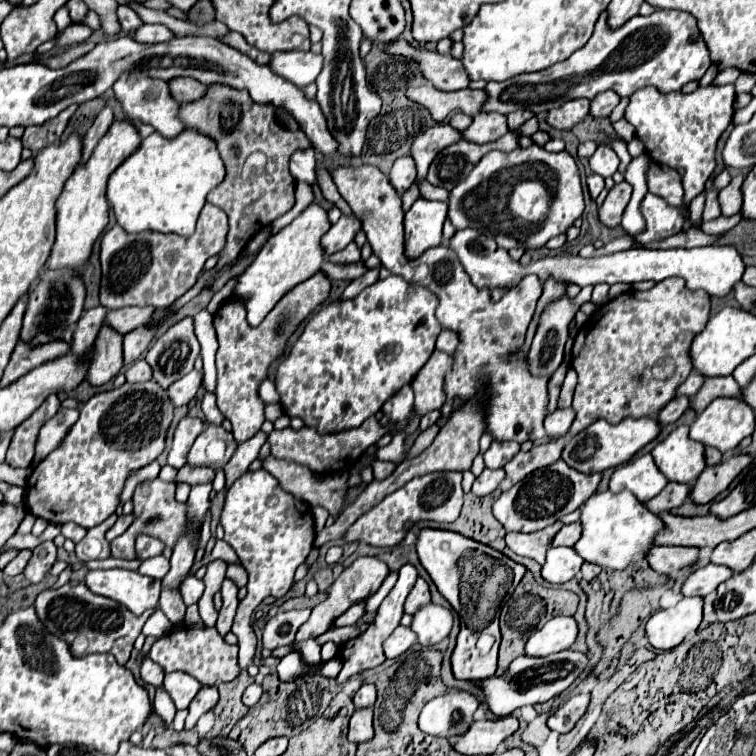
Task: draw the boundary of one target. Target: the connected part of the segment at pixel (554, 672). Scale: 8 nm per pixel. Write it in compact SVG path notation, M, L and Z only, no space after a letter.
M564 650L554 656L546 658L530 658L530 656L518 656L502 676L490 676L486 680L480 680L480 704L486 706L492 714L496 716L508 716L514 710L522 706L534 706L540 702L546 702L560 692L564 692L576 678L578 674L588 666L588 658L582 652L574 650Z

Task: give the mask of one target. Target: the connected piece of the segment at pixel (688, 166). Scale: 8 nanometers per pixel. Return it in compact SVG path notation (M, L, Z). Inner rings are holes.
M706 86L690 94L670 92L662 96L654 88L642 88L630 96L624 118L636 128L636 136L644 142L646 154L670 168L676 168L682 176L684 206L688 206L702 190L706 180L716 168L716 144L722 132L732 122L734 86Z

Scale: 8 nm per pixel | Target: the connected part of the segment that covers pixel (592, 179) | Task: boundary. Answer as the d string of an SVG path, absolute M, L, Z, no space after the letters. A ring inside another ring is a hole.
M592 174L592 176L588 176L588 190L590 190L590 196L592 198L598 198L598 194L602 192L602 188L604 188L604 178L602 176L598 176L598 174Z

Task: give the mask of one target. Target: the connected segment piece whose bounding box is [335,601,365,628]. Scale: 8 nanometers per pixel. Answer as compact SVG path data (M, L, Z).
M364 601L352 605L342 616L336 619L335 627L339 628L354 625L365 614L364 606Z

